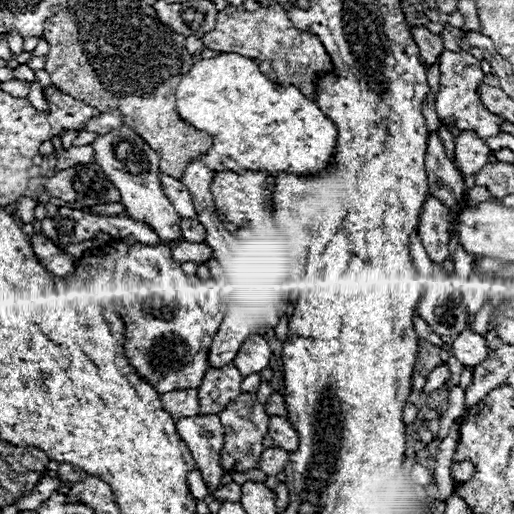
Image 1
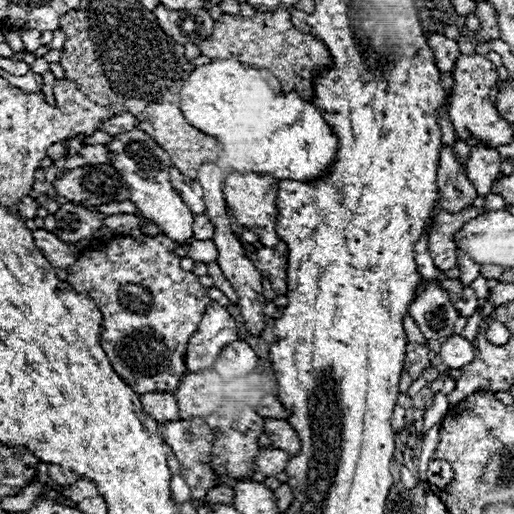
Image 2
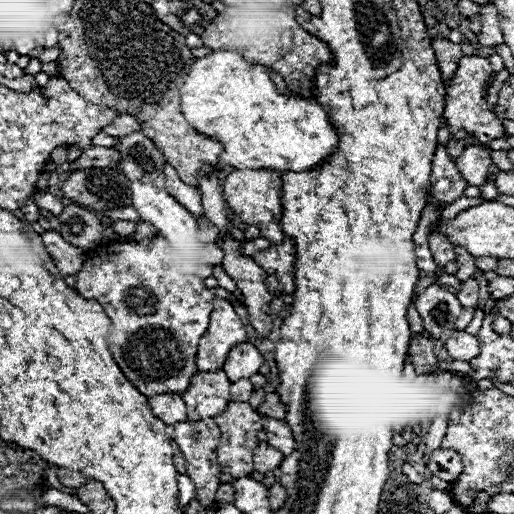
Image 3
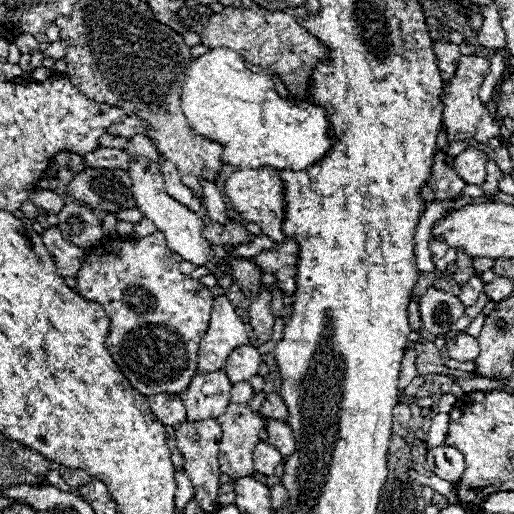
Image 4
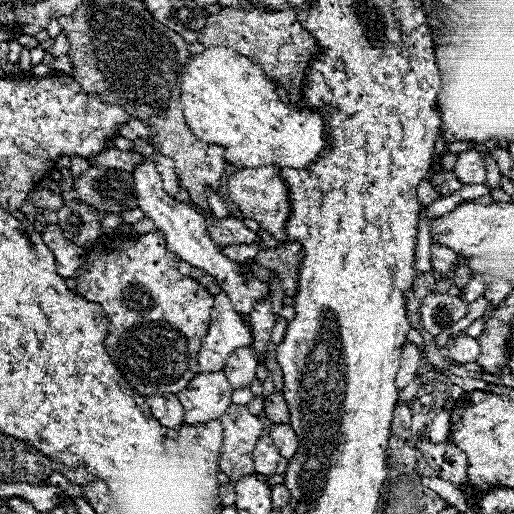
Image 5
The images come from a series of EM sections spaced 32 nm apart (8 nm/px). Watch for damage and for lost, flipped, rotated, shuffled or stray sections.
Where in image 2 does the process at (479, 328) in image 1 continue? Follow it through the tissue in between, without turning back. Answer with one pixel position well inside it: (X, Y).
(471, 330)

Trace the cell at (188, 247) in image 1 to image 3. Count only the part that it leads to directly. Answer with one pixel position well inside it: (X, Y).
(213, 254)

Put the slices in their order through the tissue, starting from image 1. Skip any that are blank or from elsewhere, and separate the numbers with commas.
1, 2, 3, 4, 5

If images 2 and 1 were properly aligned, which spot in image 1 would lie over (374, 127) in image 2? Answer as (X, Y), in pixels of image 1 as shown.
(368, 119)

